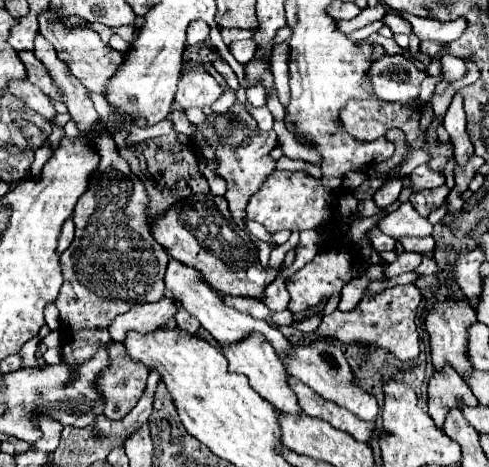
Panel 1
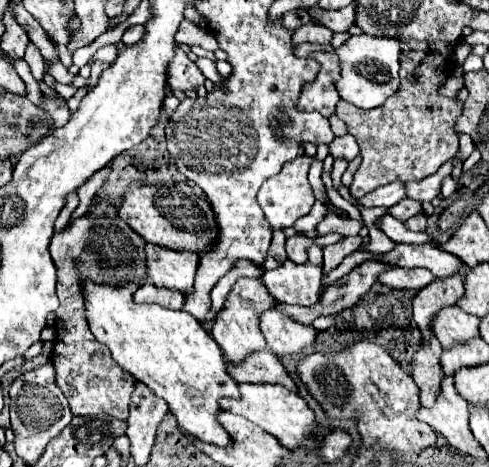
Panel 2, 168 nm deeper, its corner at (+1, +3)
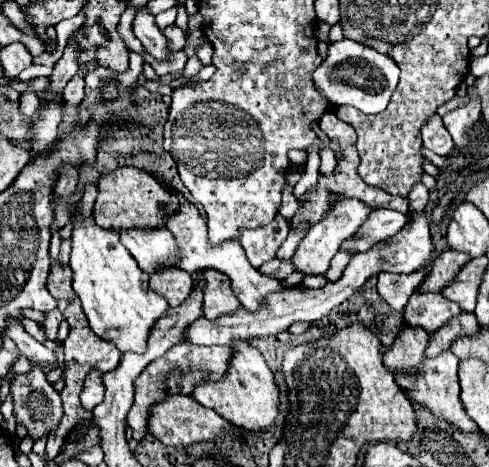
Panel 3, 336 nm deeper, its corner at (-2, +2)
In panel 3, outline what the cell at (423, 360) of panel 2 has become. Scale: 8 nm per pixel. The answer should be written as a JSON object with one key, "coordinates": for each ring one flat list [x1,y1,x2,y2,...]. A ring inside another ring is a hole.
{"coordinates":[[401,325,395,343,383,353,383,363,389,371,415,367,425,357,425,345,429,345,429,335,421,327]]}

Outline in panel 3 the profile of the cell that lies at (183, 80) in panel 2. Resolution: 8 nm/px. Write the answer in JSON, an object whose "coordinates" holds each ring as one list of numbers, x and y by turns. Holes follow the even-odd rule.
{"coordinates":[[139,7,133,19,133,33,135,37,143,43,145,51,149,55,153,55,155,59,165,59,171,53,167,51,167,39,163,37,163,33,159,31,159,27,155,25,155,17,147,11,147,7]]}

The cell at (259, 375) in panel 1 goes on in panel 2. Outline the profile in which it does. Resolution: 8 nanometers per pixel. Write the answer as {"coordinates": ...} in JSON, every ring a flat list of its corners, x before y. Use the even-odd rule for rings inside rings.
{"coordinates":[[238,278,238,282,232,286,226,298,222,316,218,316,212,326,212,338,218,342,218,346,222,346,228,362,242,364,246,356,266,350,266,340,259,326,260,314,268,310,272,304,276,304,274,296,268,292,260,278]]}

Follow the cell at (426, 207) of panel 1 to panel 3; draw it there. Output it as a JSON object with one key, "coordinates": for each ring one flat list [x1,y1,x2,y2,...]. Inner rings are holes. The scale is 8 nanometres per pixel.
{"coordinates":[[377,209,377,213,371,213,367,221,359,227,359,231,341,243,341,249,347,253,363,253,371,249,375,243,393,237,397,229,405,225,405,215,389,209]]}

